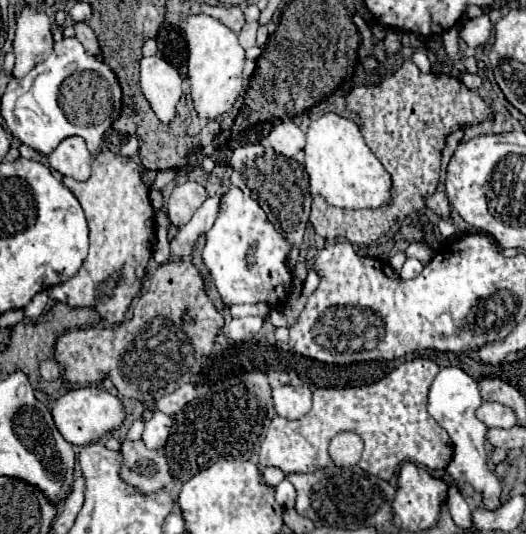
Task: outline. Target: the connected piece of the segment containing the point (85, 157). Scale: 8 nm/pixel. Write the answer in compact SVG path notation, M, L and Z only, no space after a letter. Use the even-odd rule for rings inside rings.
M66 137L50 155L50 167L62 173L64 177L72 177L76 181L86 181L90 177L92 155L82 137Z

